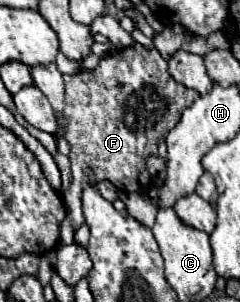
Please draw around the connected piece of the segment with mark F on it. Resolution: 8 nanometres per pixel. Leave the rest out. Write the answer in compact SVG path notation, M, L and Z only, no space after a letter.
M136 44L136 46L132 46L132 48L124 48L124 50L114 50L114 52L110 52L110 54L106 54L106 56L100 60L100 64L98 64L94 70L82 68L78 74L72 74L72 76L66 74L66 76L64 76L64 82L66 82L66 140L68 140L70 148L72 148L72 152L70 152L70 162L72 162L72 184L70 184L68 192L62 194L62 196L64 196L64 204L66 204L66 218L64 218L62 226L60 226L60 240L62 240L62 244L72 244L72 242L74 242L74 232L84 224L83 203L81 198L84 188L90 184L92 174L94 174L94 180L108 180L108 182L112 182L112 184L114 184L118 190L122 190L122 192L146 192L146 190L148 190L148 184L150 184L150 176L148 176L148 170L146 170L146 154L150 154L150 150L156 150L154 144L158 142L158 138L166 138L168 130L174 128L174 126L178 124L178 118L180 118L182 110L193 104L200 95L195 90L184 88L184 86L176 84L174 78L170 78L168 62L166 62L162 56L158 56L158 50L146 50L146 48L140 46L140 44Z

